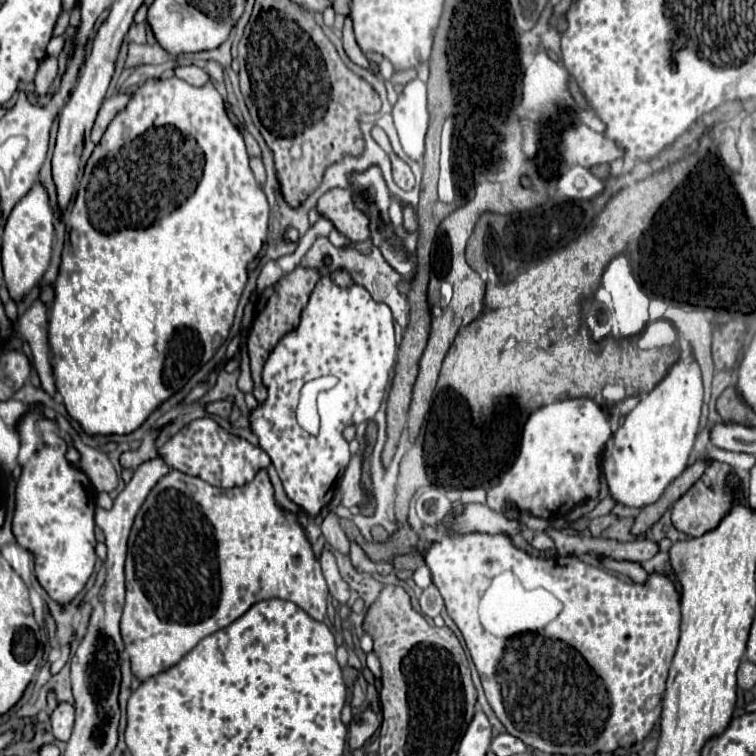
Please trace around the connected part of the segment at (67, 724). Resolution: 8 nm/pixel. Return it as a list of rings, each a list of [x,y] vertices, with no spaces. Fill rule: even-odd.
[[[65,702],[59,704],[57,710],[51,714],[51,724],[53,724],[55,740],[67,742],[73,732],[73,706]]]

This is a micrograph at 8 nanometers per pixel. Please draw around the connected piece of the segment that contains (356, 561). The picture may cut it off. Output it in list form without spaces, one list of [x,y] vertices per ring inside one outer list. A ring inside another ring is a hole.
[[[351,544],[351,562],[359,572],[385,572],[385,568],[381,568],[379,562],[371,562],[357,544]]]

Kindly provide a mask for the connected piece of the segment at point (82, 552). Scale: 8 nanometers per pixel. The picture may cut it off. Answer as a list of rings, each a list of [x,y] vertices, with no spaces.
[[[29,408],[29,412],[23,416],[23,420],[17,426],[17,432],[21,436],[21,452],[19,452],[19,464],[23,466],[23,474],[17,484],[17,504],[15,504],[15,516],[13,516],[13,534],[17,542],[31,550],[35,554],[35,572],[41,586],[47,590],[47,594],[53,600],[59,600],[67,604],[73,600],[89,580],[93,566],[95,566],[95,524],[93,524],[93,512],[95,512],[95,500],[97,490],[89,482],[89,478],[73,468],[65,460],[67,444],[57,432],[57,424],[53,420],[47,420],[41,416],[37,408]]]

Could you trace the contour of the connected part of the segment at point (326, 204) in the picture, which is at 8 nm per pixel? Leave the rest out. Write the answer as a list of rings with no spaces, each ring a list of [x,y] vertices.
[[[333,188],[317,202],[317,210],[327,216],[335,228],[351,240],[365,240],[369,236],[367,218],[351,204],[349,192],[343,188]]]

